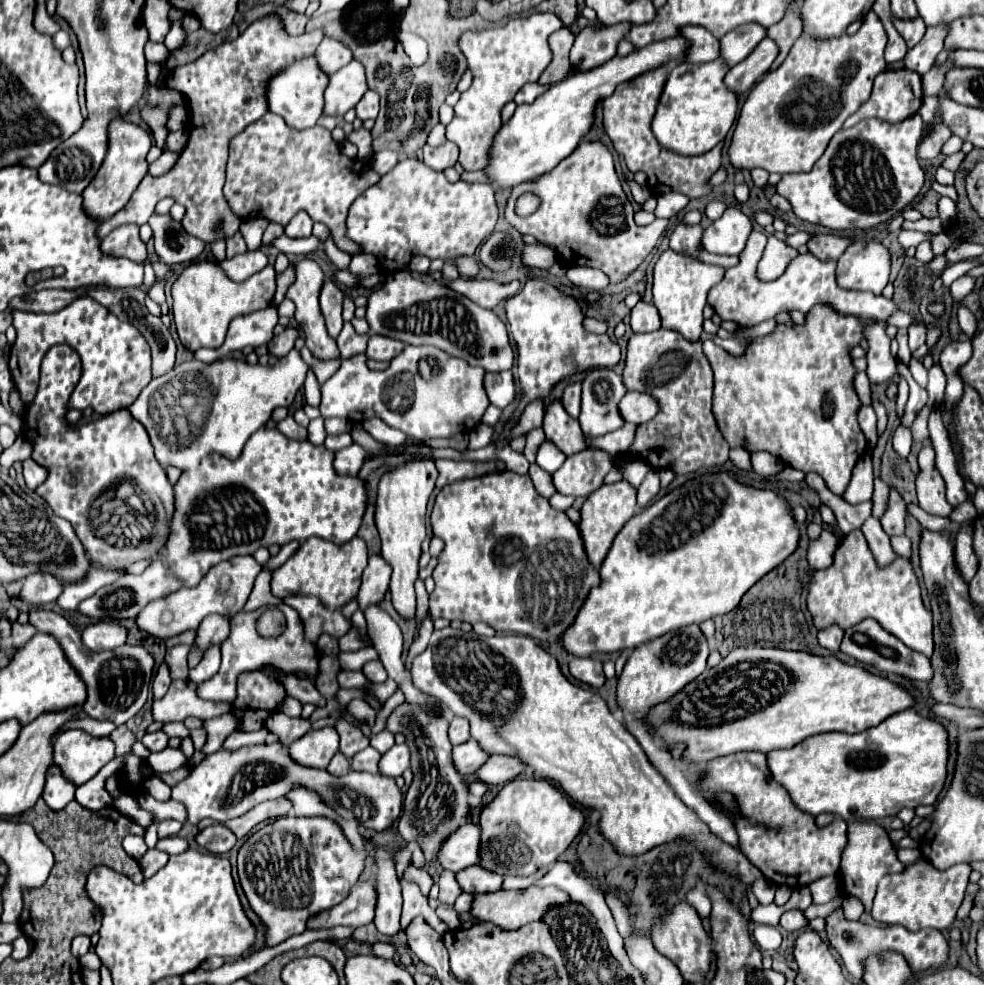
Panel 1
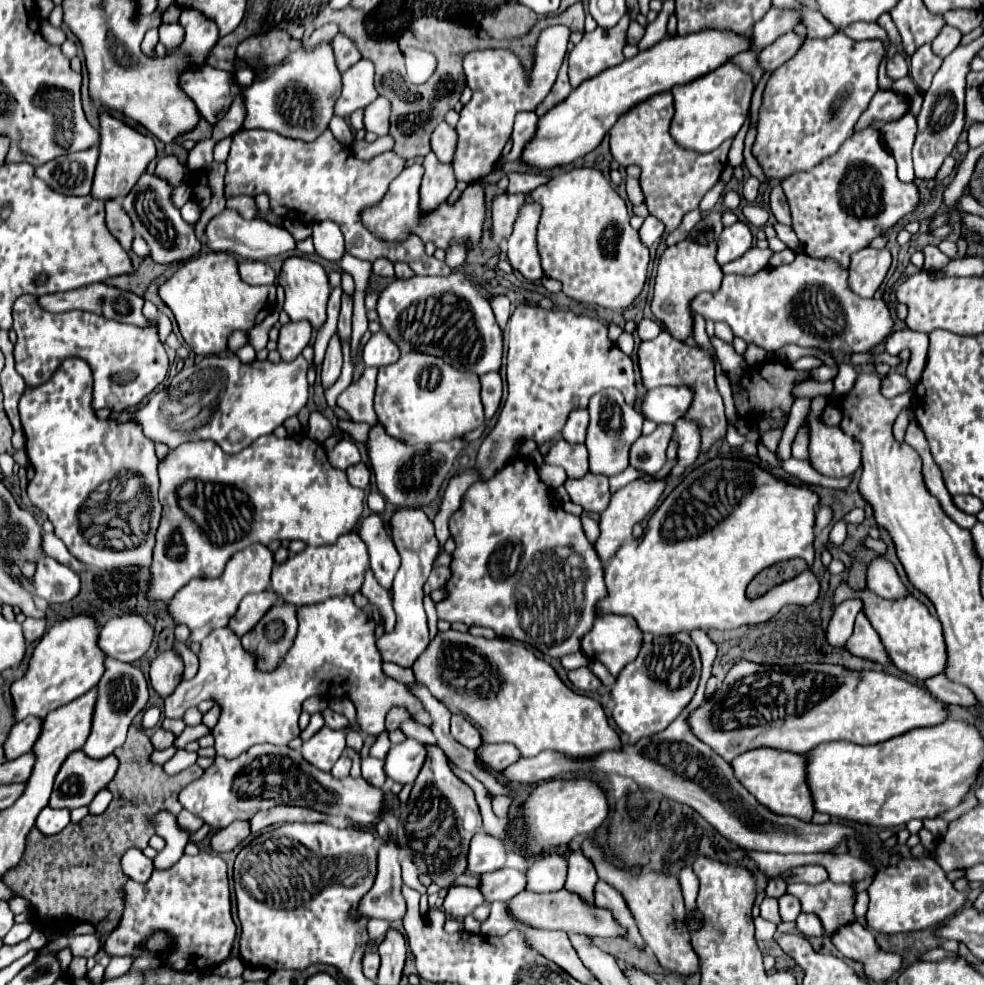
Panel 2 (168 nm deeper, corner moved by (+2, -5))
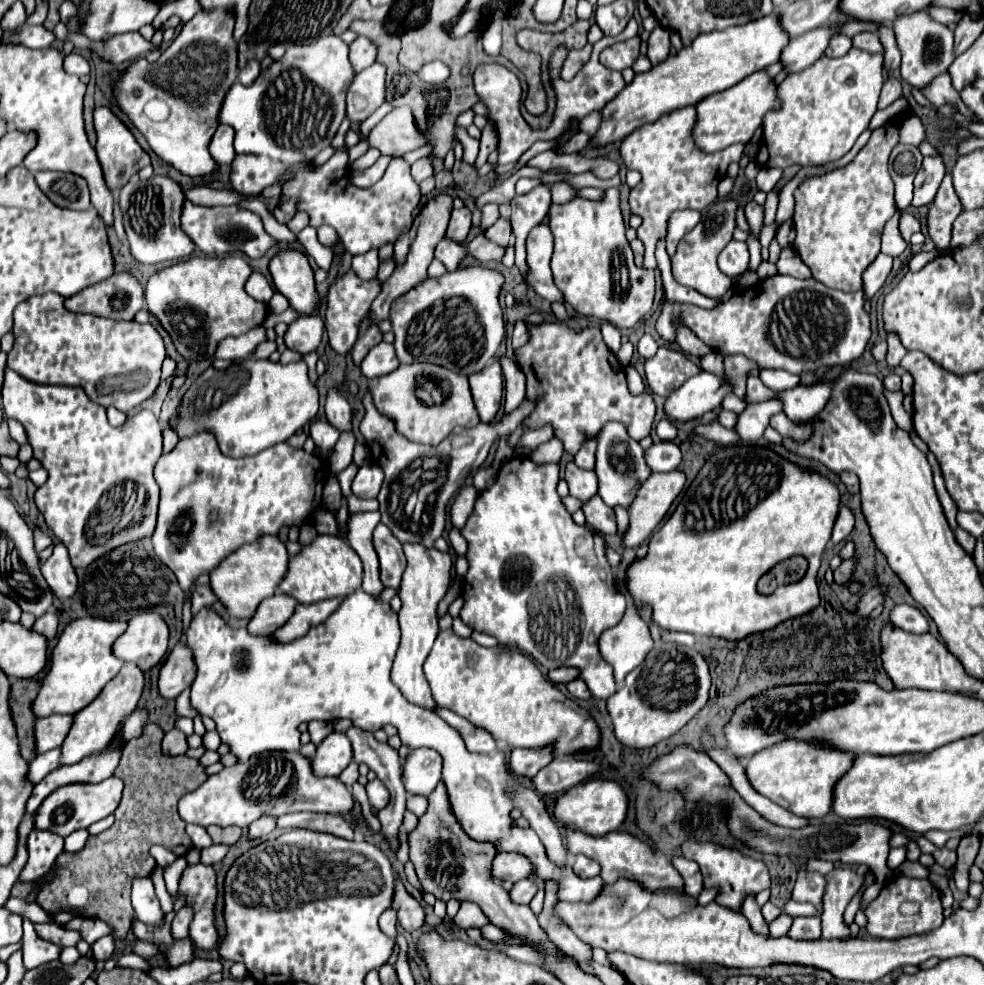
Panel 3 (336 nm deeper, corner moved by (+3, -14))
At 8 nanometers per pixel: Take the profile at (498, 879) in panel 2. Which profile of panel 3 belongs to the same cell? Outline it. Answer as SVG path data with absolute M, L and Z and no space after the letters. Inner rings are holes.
M524 879L518 885L514 885L514 889L510 891L510 895L512 895L514 903L528 905L532 901L532 897L536 895L536 891L538 891L538 883L532 881L532 879Z

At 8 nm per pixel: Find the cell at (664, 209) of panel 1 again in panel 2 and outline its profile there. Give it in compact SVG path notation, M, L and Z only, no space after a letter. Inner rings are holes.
M647 216L645 222L643 222L643 226L641 226L641 230L639 230L641 240L647 246L653 246L653 242L663 236L663 232L665 232L665 224L659 218L655 218L655 216Z

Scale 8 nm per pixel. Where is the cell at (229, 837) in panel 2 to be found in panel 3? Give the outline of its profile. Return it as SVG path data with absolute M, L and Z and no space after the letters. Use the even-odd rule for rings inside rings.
M260 817L248 827L248 835L250 839L262 839L270 835L274 829L276 829L276 817Z

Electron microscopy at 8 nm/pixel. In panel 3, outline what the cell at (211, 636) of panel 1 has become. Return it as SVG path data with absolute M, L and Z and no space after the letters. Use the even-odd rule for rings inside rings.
M276 593L264 603L260 603L256 615L248 623L248 631L254 635L270 635L272 631L280 629L288 623L288 619L294 615L298 601L286 593Z

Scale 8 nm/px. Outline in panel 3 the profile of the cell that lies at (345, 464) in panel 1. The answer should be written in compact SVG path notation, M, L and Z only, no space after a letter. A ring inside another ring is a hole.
M368 463L368 465L360 467L360 471L352 483L352 491L360 499L374 499L382 487L382 481L384 481L382 469L376 463Z

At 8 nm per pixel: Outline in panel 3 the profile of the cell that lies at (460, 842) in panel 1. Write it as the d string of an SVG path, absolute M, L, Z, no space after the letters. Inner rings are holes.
M504 853L504 855L496 855L492 863L492 875L498 881L518 883L522 879L528 879L530 875L536 875L536 871L528 857L520 853Z

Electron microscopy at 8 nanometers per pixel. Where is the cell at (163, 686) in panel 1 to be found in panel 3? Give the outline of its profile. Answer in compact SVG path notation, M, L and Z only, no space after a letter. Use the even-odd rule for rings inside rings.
M178 643L170 651L160 669L160 679L158 679L160 695L166 699L176 699L184 689L192 685L194 677L196 677L194 653L188 645Z

